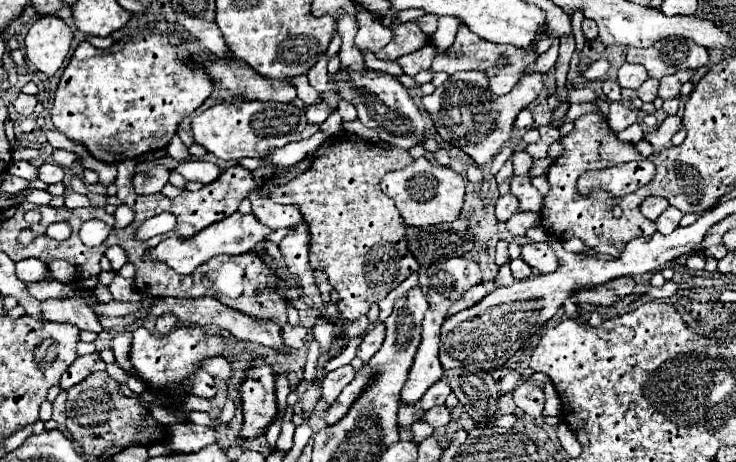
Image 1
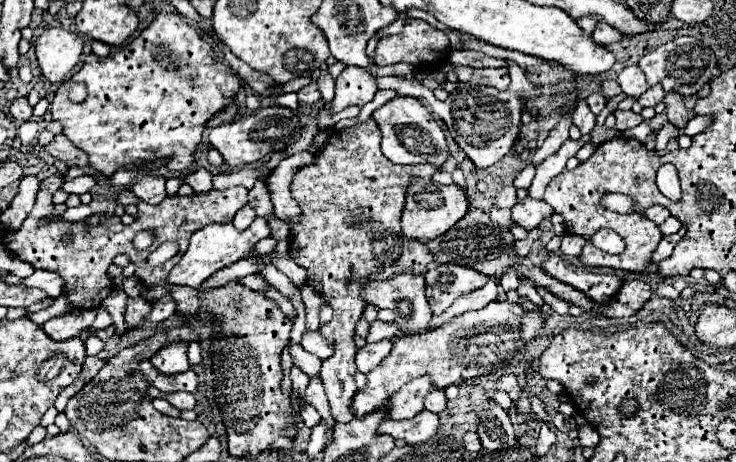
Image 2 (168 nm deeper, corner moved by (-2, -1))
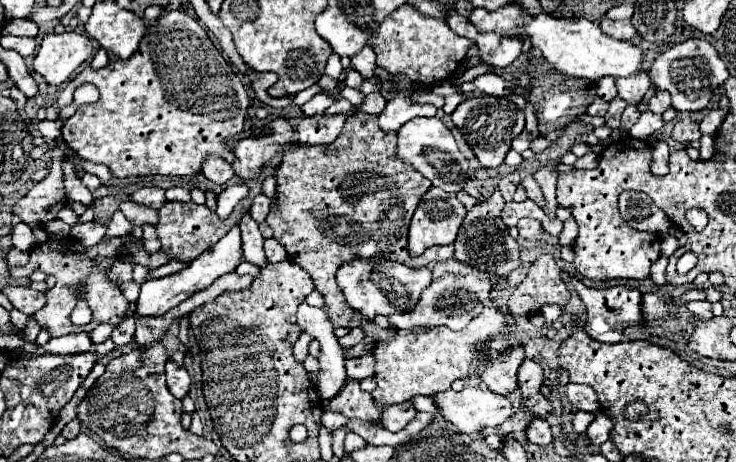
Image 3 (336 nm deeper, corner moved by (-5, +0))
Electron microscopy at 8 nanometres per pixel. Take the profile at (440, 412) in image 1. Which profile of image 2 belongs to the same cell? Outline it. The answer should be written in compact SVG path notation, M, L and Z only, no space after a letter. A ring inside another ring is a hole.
M423 409L421 413L415 415L415 419L405 419L405 421L385 419L379 429L385 431L387 435L395 437L395 439L403 439L405 443L417 445L417 443L431 439L437 433L439 415L433 415L427 409Z

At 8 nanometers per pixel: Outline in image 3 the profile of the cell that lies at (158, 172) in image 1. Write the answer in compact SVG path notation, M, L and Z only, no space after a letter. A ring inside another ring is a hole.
M140 188L130 196L130 200L134 200L136 204L144 204L144 206L156 208L156 210L166 202L162 188Z

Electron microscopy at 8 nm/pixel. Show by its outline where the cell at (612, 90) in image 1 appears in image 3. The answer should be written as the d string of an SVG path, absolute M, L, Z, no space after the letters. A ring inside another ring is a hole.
M602 78L600 82L598 82L598 96L600 98L604 98L606 102L610 102L612 98L616 98L616 80L614 78Z

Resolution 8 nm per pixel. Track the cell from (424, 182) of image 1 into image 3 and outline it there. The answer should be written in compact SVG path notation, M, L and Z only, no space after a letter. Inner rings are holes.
M430 188L422 196L422 200L420 200L420 204L412 216L410 234L408 234L408 252L412 256L420 256L430 246L452 244L456 240L456 234L458 234L458 228L460 228L464 216L466 216L466 208L462 206L462 202L454 194L448 194L440 188Z

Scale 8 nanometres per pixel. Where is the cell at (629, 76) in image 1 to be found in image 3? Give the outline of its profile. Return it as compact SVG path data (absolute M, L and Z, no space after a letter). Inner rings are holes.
M640 72L636 76L628 76L628 78L618 78L616 80L618 86L618 96L626 102L626 104L638 104L646 90L650 88L650 76L646 72Z

